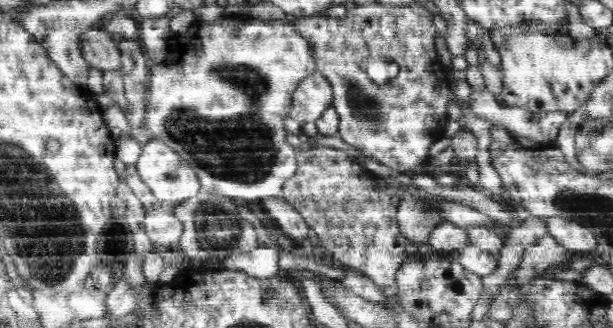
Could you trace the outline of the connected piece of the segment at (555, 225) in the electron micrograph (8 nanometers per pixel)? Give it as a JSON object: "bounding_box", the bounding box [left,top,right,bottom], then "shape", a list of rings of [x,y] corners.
{"bounding_box":[544,217,597,255],"shape":[[[544,217],[548,235],[554,237],[558,244],[580,255],[594,253],[597,238],[585,225],[559,217]]]}

